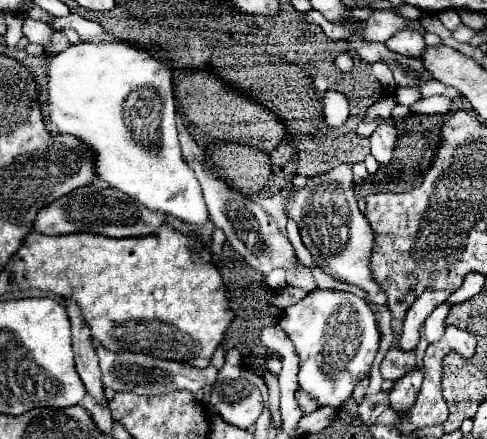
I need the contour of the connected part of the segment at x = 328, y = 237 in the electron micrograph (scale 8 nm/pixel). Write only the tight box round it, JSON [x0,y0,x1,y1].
[283,164,387,304]

